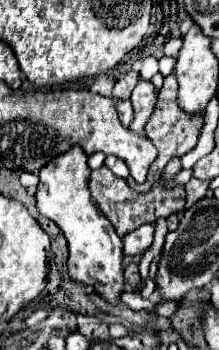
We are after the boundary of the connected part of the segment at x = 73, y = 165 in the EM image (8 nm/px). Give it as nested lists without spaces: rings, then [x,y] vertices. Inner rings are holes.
[[[71,145],[67,153],[61,153],[59,157],[53,157],[51,163],[47,163],[39,171],[39,185],[37,185],[37,209],[41,215],[49,217],[57,223],[57,227],[63,231],[69,243],[69,275],[71,279],[91,285],[99,295],[103,295],[111,305],[117,303],[121,289],[123,289],[123,243],[121,237],[115,233],[115,227],[99,207],[93,203],[87,181],[89,181],[89,165],[87,165],[87,153],[79,149],[79,145]]]

